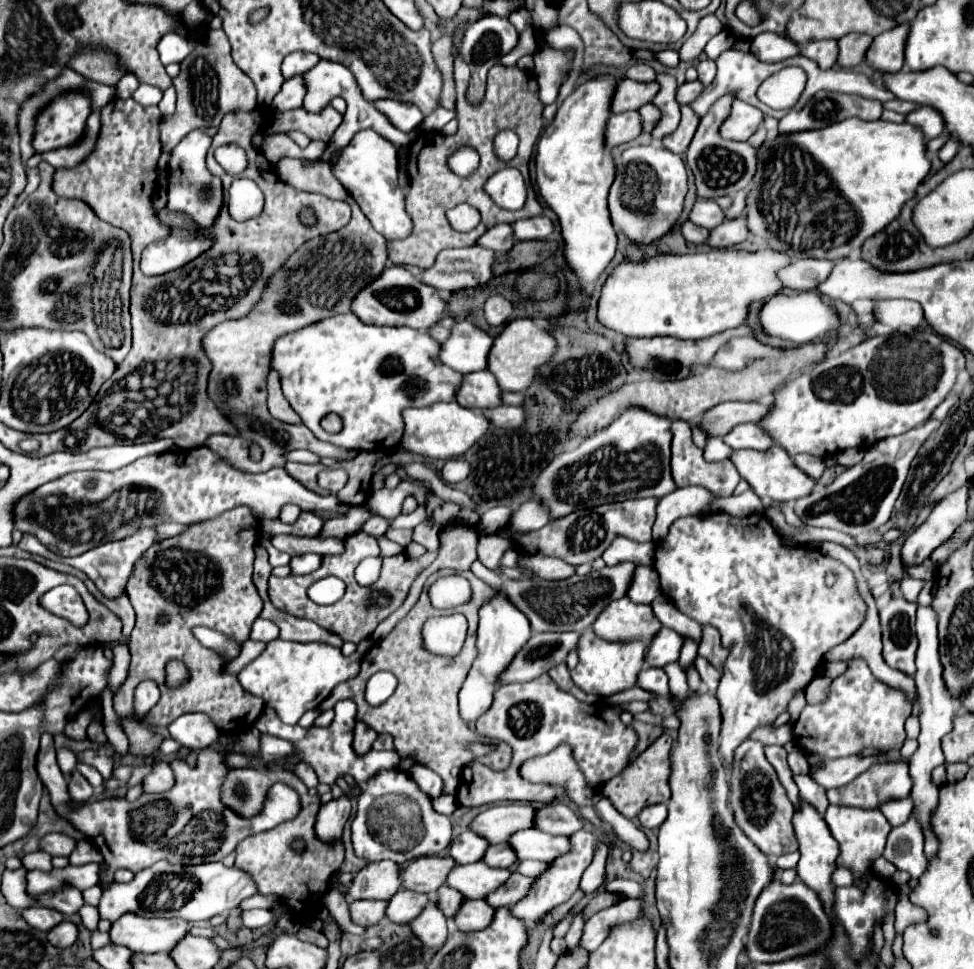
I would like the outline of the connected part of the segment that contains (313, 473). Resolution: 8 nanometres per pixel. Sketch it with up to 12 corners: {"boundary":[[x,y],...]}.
{"boundary":[[288,462],[285,469],[308,490],[326,496],[316,482],[323,464]]}

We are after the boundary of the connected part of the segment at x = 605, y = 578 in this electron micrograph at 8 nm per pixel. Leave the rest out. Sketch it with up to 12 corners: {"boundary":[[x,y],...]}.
{"boundary":[[636,564],[548,582],[470,568],[526,614],[532,630],[584,632],[628,594]]}

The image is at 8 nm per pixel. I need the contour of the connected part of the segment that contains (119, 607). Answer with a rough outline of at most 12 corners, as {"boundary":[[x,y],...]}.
{"boundary":[[86,580],[92,592],[102,604],[120,616],[124,624],[122,632],[132,632],[134,610],[126,594],[120,598],[104,596]]}

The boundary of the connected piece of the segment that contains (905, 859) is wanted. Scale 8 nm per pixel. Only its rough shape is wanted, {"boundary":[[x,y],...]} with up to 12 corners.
{"boundary":[[914,818],[892,828],[882,856],[920,878],[928,866]]}

